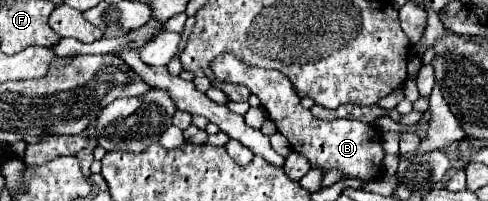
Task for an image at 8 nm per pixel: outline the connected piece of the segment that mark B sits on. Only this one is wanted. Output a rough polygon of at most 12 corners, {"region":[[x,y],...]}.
{"region":[[214,58],[220,82],[262,102],[292,150],[322,172],[378,178],[380,130],[318,120],[282,72]]}

